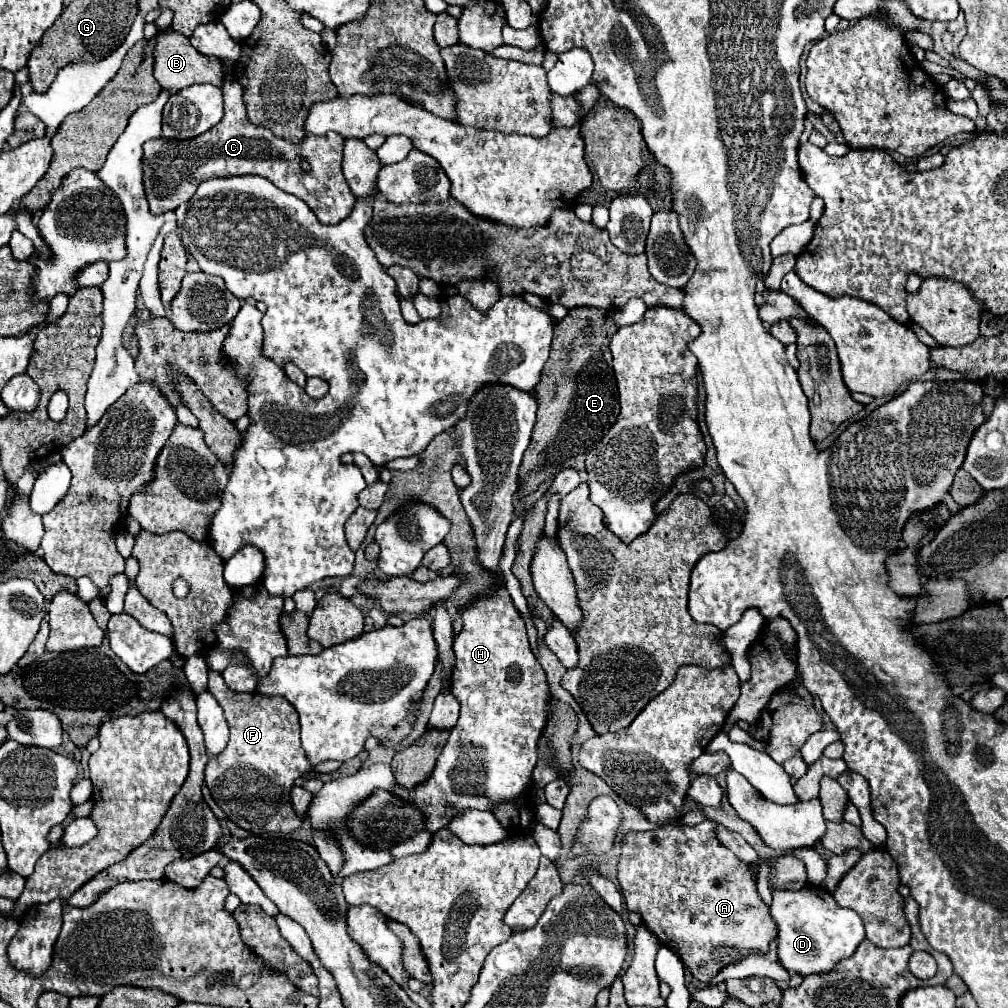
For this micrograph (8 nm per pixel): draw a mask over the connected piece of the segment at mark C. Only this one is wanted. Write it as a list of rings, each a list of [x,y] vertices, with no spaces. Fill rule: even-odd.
[[[225,80],[223,94],[225,116],[217,126],[207,130],[207,134],[191,140],[155,138],[143,144],[143,186],[151,214],[163,214],[175,210],[179,204],[189,202],[189,198],[195,194],[195,188],[207,178],[239,174],[263,176],[277,188],[299,196],[315,212],[321,224],[337,224],[351,213],[357,200],[341,172],[345,140],[339,138],[339,134],[307,136],[295,146],[249,122],[243,102],[243,88],[239,82]],[[299,156],[311,164],[311,172],[303,172],[299,168]]]

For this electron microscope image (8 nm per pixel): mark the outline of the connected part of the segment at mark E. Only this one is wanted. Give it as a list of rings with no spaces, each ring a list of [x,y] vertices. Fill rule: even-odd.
[[[599,308],[569,310],[569,314],[555,324],[551,356],[543,368],[539,384],[533,390],[539,402],[537,424],[519,468],[519,490],[515,492],[517,500],[533,494],[561,470],[573,468],[583,472],[587,452],[593,450],[593,446],[615,424],[619,416],[619,394],[609,352],[609,342],[615,332],[617,326],[613,326],[611,312]],[[587,324],[591,324],[593,332],[585,342],[581,334]]]

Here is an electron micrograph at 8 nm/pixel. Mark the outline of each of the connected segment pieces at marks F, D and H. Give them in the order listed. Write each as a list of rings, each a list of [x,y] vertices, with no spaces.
[[[209,672],[209,692],[217,698],[221,704],[225,718],[231,728],[231,738],[227,748],[215,756],[209,758],[205,766],[205,784],[211,790],[215,802],[221,806],[221,810],[227,814],[231,822],[237,826],[253,832],[253,834],[267,834],[267,832],[293,832],[301,826],[303,816],[295,816],[291,802],[289,802],[289,792],[293,782],[313,766],[307,762],[307,756],[301,748],[299,740],[299,716],[291,704],[287,704],[285,698],[267,698],[257,692],[253,694],[239,694],[233,692],[225,686],[221,674]]]
[[[805,886],[797,892],[773,892],[771,916],[779,928],[779,962],[789,972],[797,972],[801,976],[829,972],[839,960],[849,958],[857,944],[866,939],[859,914],[849,908],[841,908],[835,898],[819,886]]]
[[[505,588],[497,590],[493,596],[479,598],[463,612],[463,630],[453,640],[455,650],[455,670],[453,670],[453,686],[451,692],[461,702],[461,716],[457,724],[451,728],[449,740],[443,746],[431,776],[425,782],[419,782],[413,790],[407,790],[395,784],[395,792],[405,790],[405,800],[413,802],[427,816],[427,830],[441,830],[451,818],[451,810],[445,804],[453,804],[455,810],[491,810],[495,802],[507,802],[517,798],[525,786],[531,782],[531,772],[537,764],[537,740],[545,726],[547,716],[547,700],[549,686],[545,680],[545,672],[531,652],[531,644],[527,638],[525,622],[519,612],[513,608],[511,596]]]

